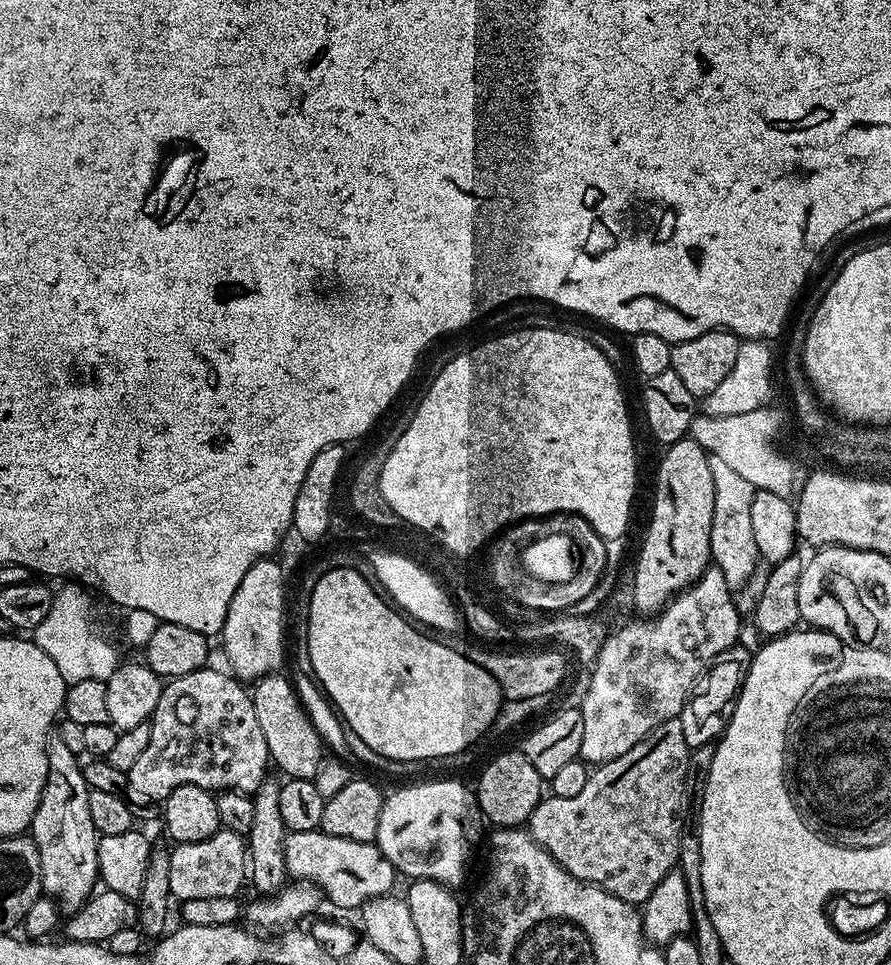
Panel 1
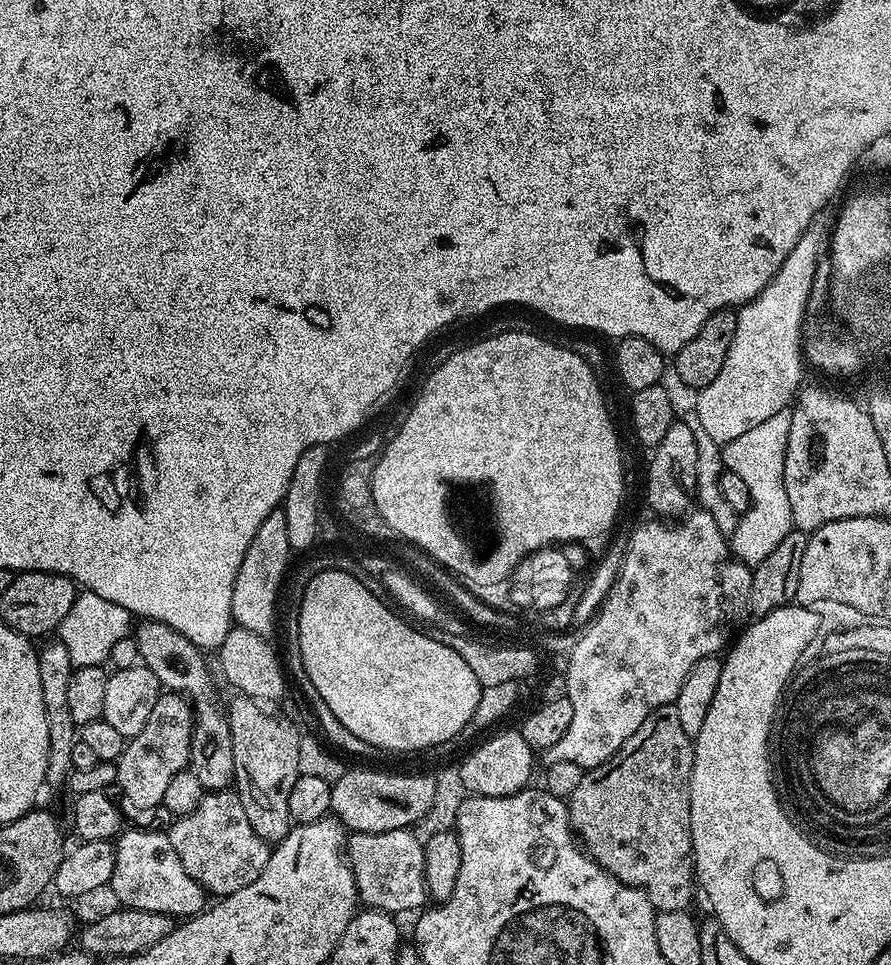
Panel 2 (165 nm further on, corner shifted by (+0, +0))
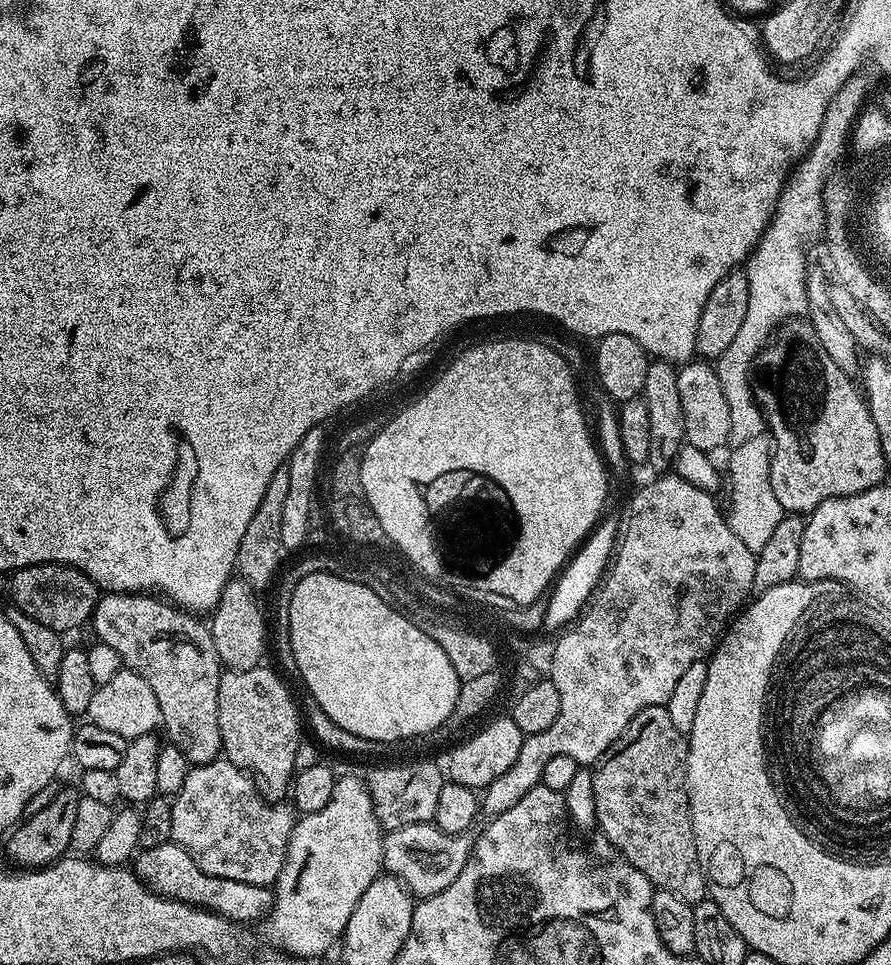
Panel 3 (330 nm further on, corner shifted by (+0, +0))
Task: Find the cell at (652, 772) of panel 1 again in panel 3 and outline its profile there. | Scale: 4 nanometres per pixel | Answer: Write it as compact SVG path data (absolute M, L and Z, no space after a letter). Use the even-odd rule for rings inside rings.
M659 704L658 706L650 706L646 710L639 712L630 722L630 726L626 726L626 730L614 743L611 749L604 753L602 759L595 765L592 772L592 781L594 782L594 806L596 807L596 823L599 831L604 831L604 836L613 844L615 851L619 853L625 860L638 870L642 870L642 874L646 874L646 878L651 882L653 889L669 892L670 894L678 894L678 898L682 898L686 903L694 905L700 900L708 896L708 884L704 881L704 871L700 865L698 858L698 850L696 849L696 839L692 833L692 815L688 809L688 738L685 733L679 732L674 727L674 722L670 719L667 707Z

